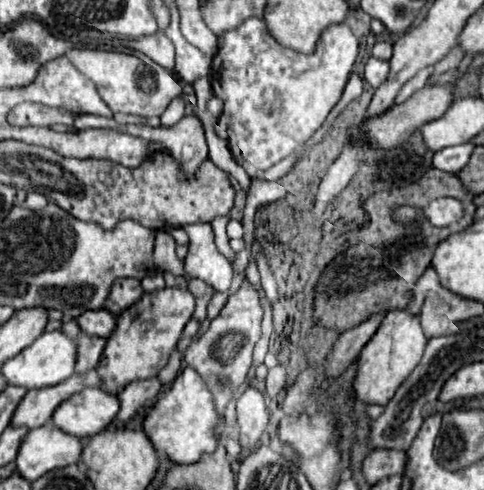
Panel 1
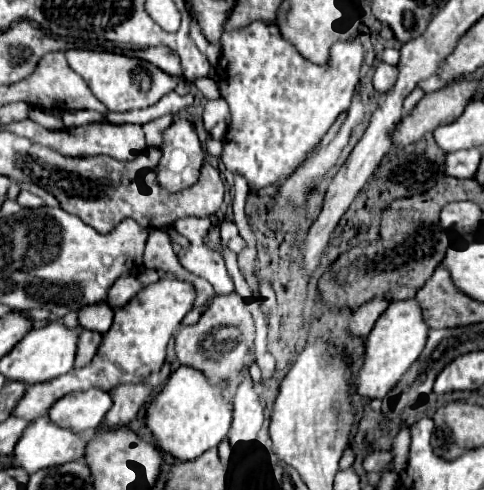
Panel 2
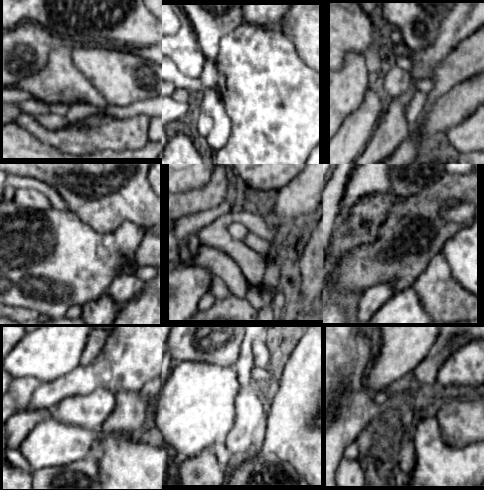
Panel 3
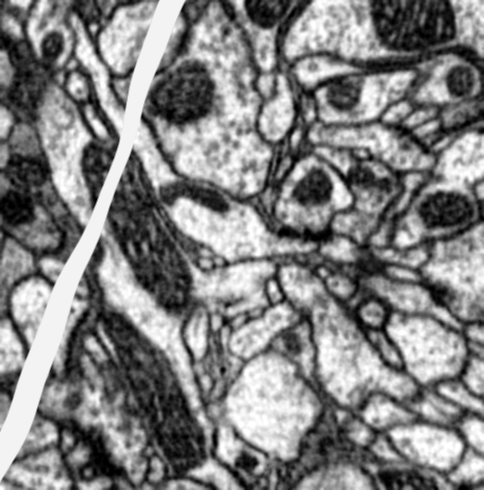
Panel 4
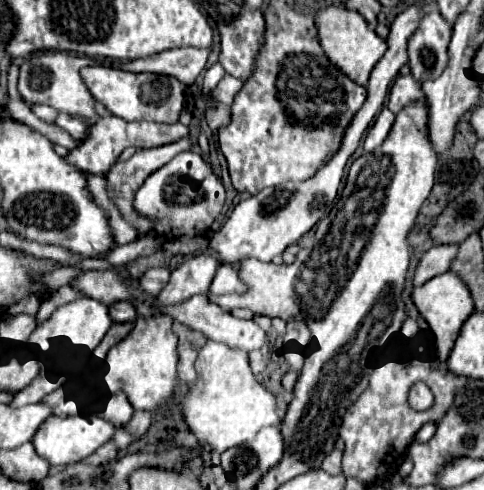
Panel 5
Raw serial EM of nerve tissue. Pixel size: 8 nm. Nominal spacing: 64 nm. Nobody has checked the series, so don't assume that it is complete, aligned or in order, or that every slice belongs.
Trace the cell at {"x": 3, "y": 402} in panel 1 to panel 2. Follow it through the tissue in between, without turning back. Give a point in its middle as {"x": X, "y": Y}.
{"x": 1, "y": 408}

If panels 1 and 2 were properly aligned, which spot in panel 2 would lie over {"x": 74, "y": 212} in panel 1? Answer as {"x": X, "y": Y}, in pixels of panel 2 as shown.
{"x": 67, "y": 207}

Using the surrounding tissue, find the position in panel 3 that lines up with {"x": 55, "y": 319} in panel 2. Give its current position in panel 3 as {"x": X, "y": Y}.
{"x": 53, "y": 316}

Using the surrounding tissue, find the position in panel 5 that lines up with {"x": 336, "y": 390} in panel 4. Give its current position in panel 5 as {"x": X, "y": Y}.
{"x": 153, "y": 387}

